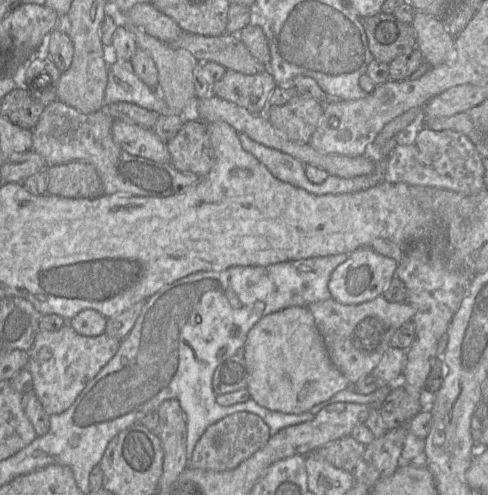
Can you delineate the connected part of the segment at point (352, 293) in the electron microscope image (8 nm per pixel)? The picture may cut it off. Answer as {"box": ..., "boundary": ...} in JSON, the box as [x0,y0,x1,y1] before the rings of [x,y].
{"box":[328,248,398,305],"boundary":[[[359,248],[350,253],[348,259],[332,272],[328,288],[331,298],[345,305],[358,305],[383,294],[385,288],[396,276],[398,262],[381,255],[370,248]]]}

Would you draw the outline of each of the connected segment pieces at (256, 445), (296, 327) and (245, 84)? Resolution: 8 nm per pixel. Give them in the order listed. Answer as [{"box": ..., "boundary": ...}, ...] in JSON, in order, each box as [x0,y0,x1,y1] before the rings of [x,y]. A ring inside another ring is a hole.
[{"box":[188,412,270,471],"boundary":[[[251,412],[228,415],[205,430],[195,445],[188,466],[214,471],[233,469],[262,448],[270,437],[268,425],[258,415]]]},{"box":[243,306,351,414],"boundary":[[[291,306],[262,317],[243,346],[248,371],[246,389],[260,406],[285,414],[302,414],[351,386],[330,360],[308,307]]]},{"box":[213,70,276,117],"boundary":[[[226,70],[224,76],[213,84],[213,93],[214,96],[245,108],[253,115],[265,117],[270,107],[269,97],[276,87],[269,70],[255,75]]]}]

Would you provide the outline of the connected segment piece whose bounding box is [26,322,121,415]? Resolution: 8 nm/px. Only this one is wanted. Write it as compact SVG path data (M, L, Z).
M66 322L57 331L39 330L29 351L27 369L33 378L33 391L49 415L67 410L98 372L112 359L121 341L105 332L98 336L78 334Z

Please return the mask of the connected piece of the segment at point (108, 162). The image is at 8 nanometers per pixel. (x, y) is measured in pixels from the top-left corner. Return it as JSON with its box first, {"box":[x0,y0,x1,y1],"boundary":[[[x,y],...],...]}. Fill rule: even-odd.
{"box":[32,100,201,197],"boundary":[[[58,100],[47,105],[36,126],[32,130],[32,148],[48,166],[82,161],[90,163],[97,170],[103,184],[104,194],[125,194],[144,197],[168,197],[177,194],[198,182],[201,177],[193,172],[181,172],[171,163],[158,163],[144,157],[133,156],[122,150],[113,140],[112,125],[114,119],[104,111],[84,114]]]}

